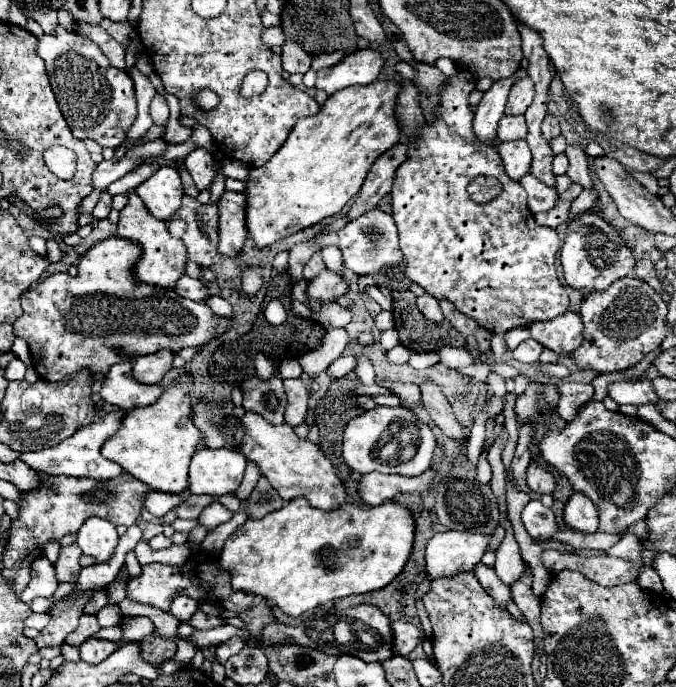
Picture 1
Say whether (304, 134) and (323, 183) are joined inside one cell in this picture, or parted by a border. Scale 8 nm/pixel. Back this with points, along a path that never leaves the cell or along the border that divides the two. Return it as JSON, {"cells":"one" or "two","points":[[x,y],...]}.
{"cells":"one","points":[[313,136],[310,160],[326,177]]}

